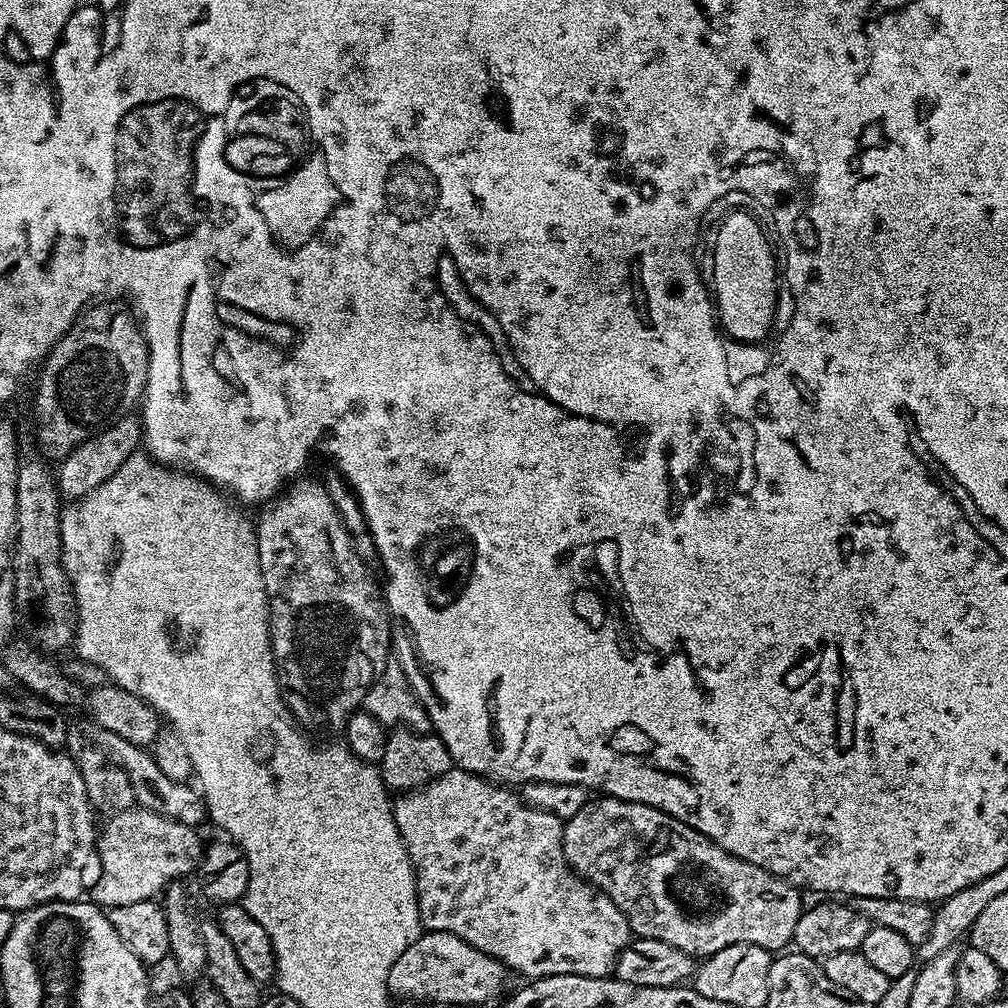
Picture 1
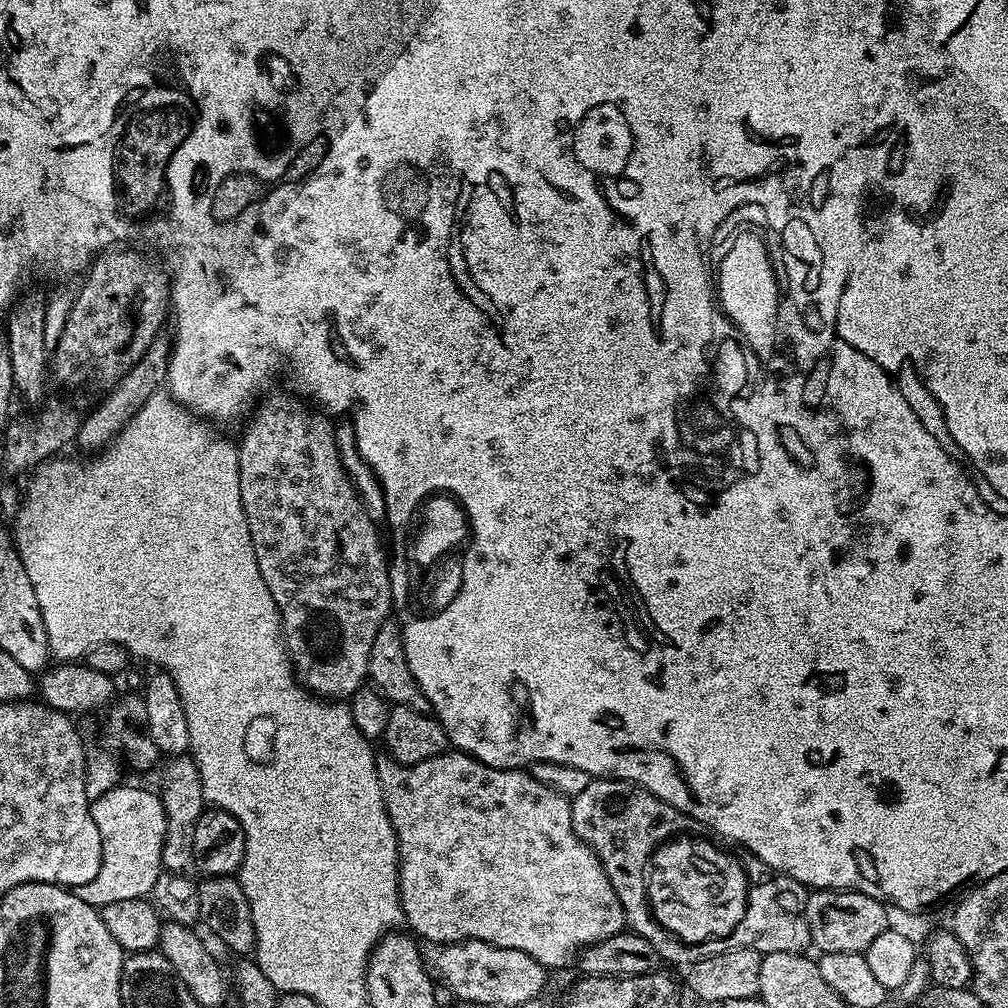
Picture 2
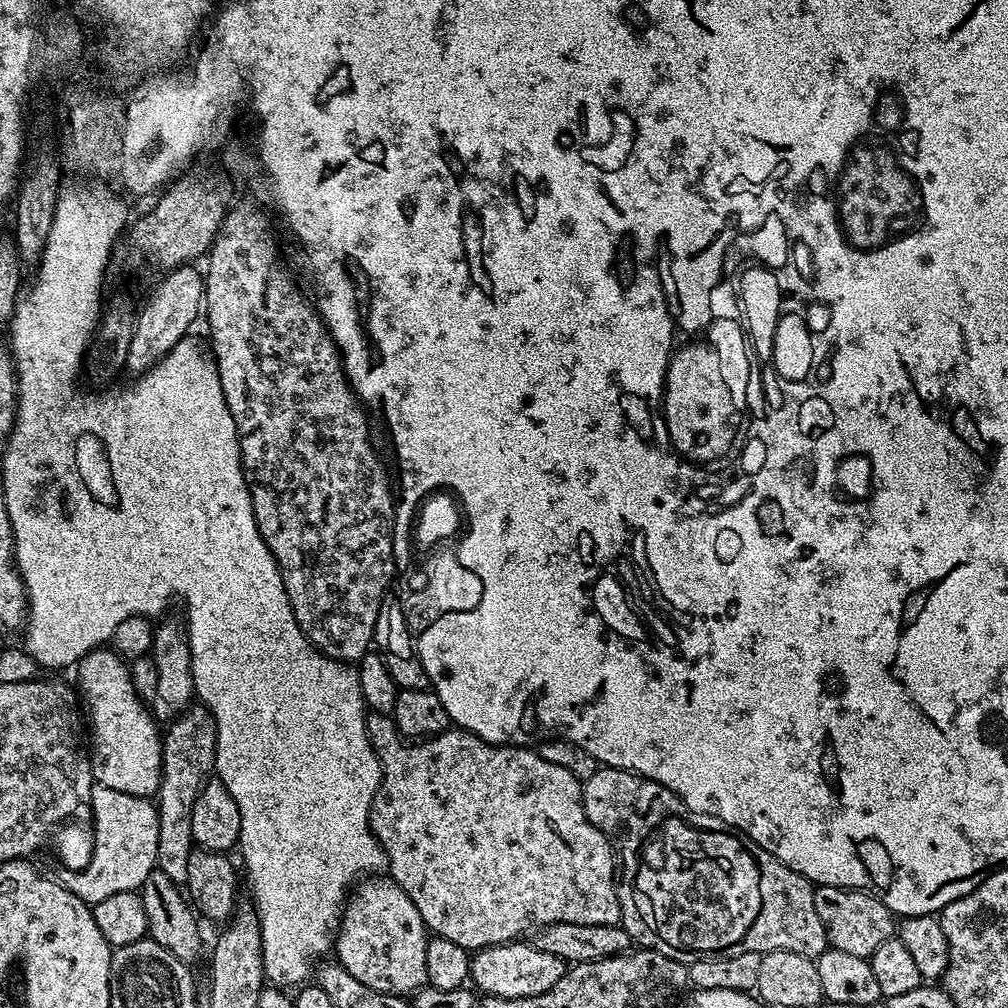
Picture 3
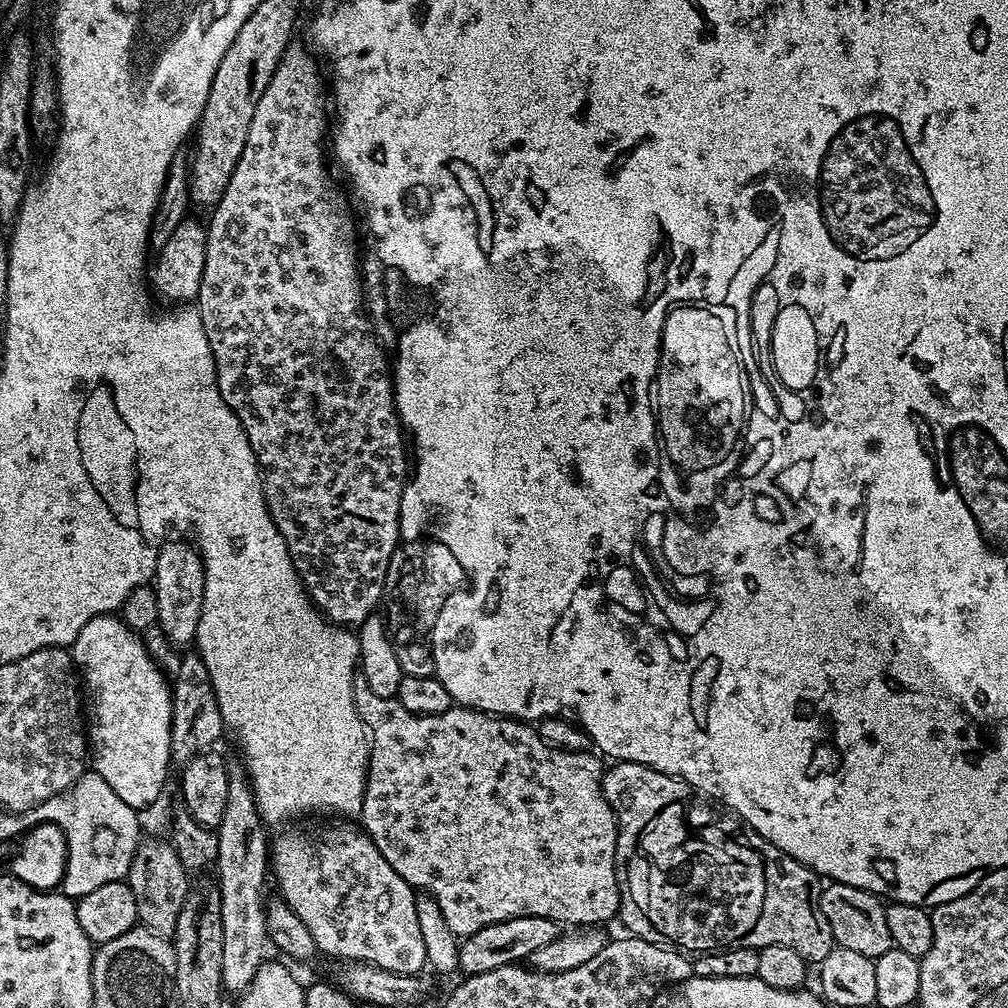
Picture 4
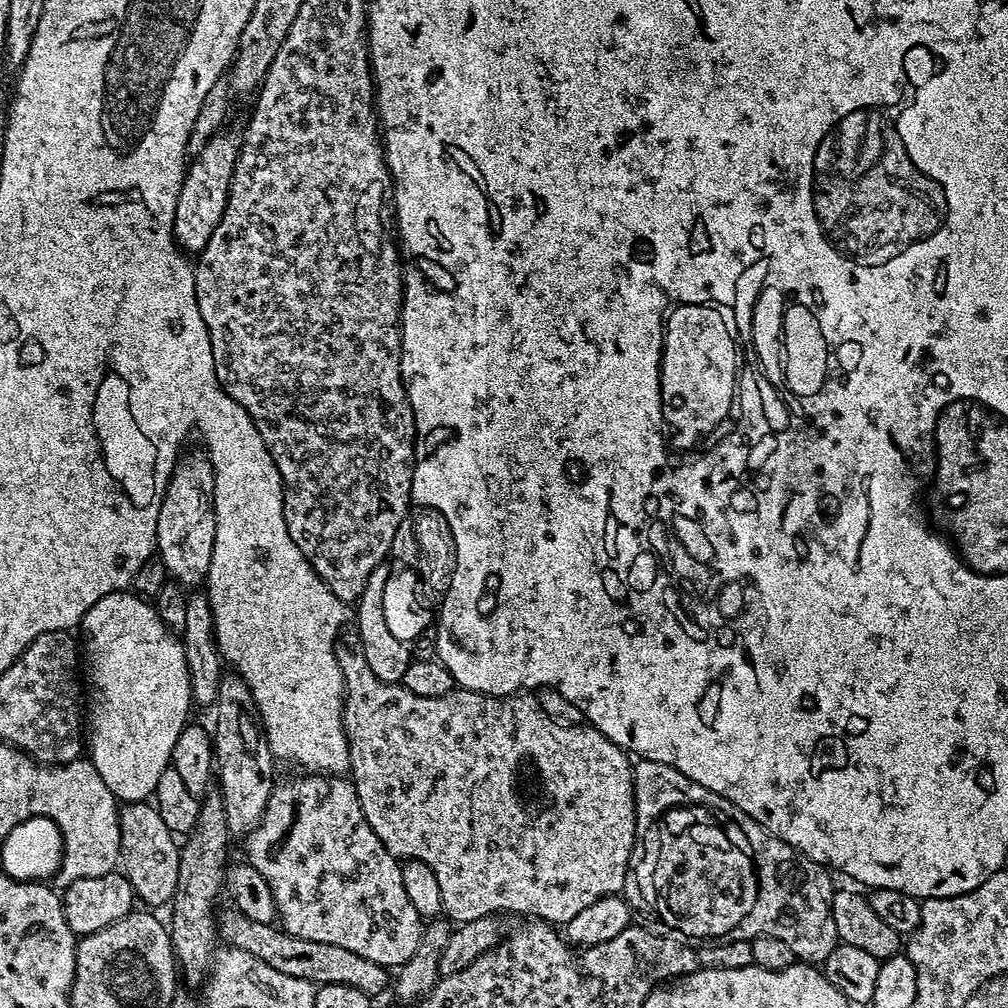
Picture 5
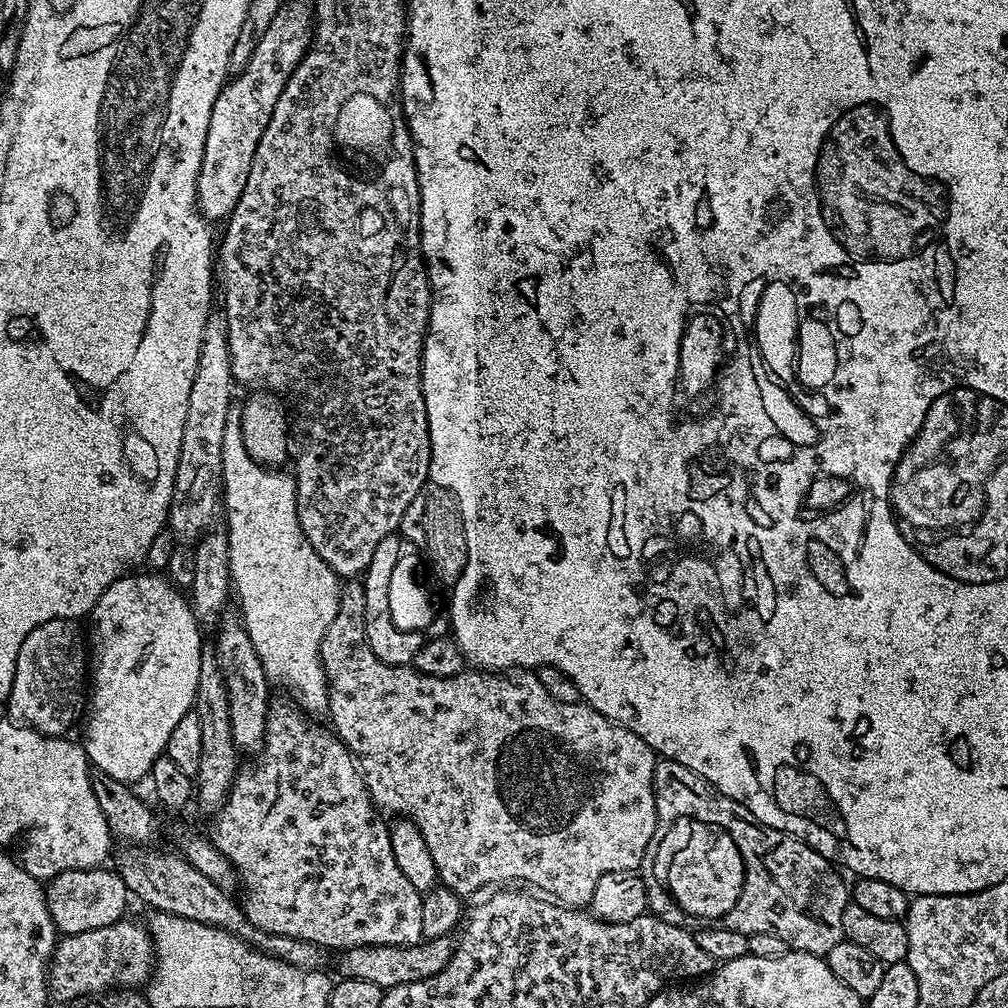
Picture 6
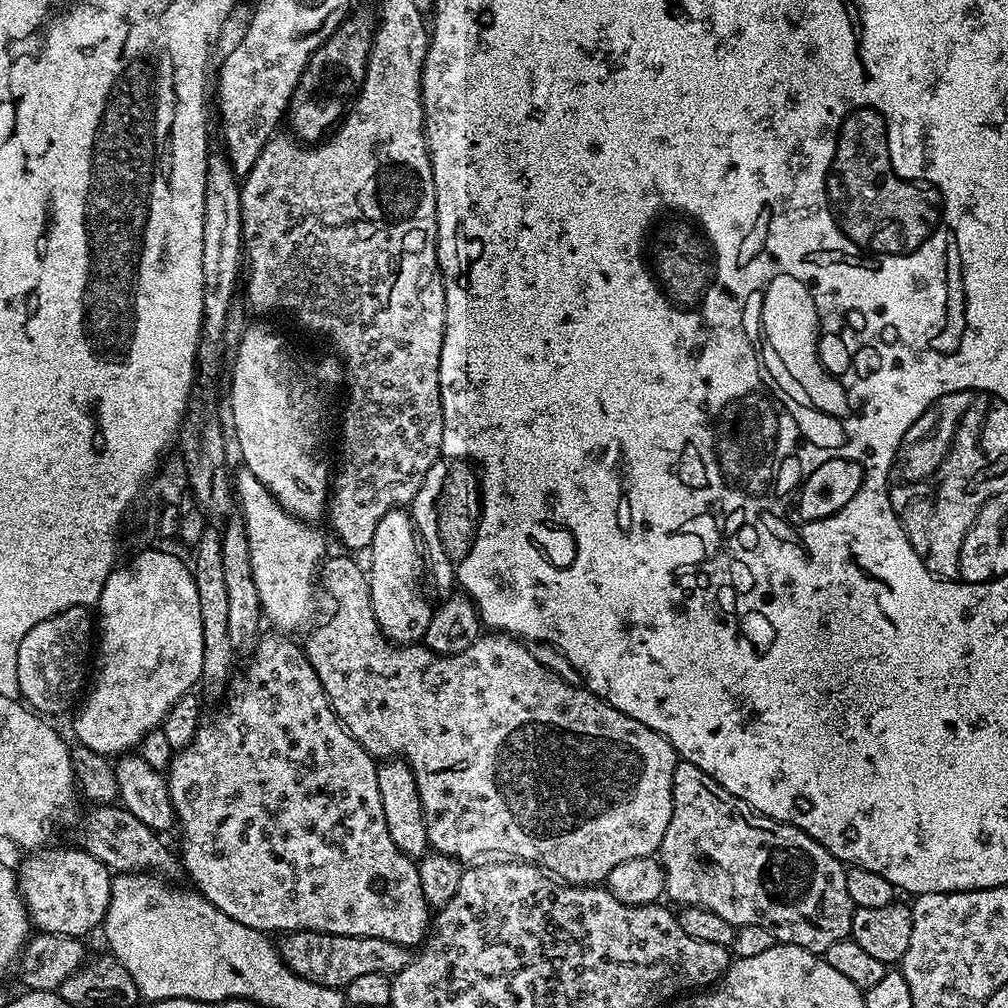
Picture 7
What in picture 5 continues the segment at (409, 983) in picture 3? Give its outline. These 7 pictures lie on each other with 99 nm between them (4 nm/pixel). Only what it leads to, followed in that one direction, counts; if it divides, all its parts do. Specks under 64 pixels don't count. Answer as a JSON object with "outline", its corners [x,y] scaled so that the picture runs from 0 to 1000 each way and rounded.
{"outline":[[[298,768],[295,774],[288,775],[283,782],[271,781],[258,817],[246,826],[244,836],[246,836],[245,856],[256,863],[256,866],[260,867],[260,870],[267,876],[274,896],[276,917],[282,924],[292,927],[296,931],[308,931],[308,935],[327,935],[327,938],[339,938],[343,942],[351,942],[351,946],[359,946],[359,950],[367,950],[367,954],[380,956],[386,962],[402,956],[411,946],[411,942],[415,942],[419,912],[410,896],[403,889],[403,882],[399,877],[398,854],[389,849],[387,843],[383,843],[383,839],[379,839],[375,827],[371,827],[371,823],[367,823],[367,815],[363,815],[363,808],[359,808],[359,800],[355,796],[355,788],[348,773],[337,768]]]}

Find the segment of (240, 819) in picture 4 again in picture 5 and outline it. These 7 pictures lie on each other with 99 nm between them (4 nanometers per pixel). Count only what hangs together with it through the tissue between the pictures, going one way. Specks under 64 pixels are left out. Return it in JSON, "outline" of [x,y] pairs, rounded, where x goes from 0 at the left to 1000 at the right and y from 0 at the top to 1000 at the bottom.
{"outline":[[[219,670],[212,705],[214,722],[212,721],[210,741],[216,782],[218,778],[218,790],[222,793],[222,817],[226,820],[227,830],[242,831],[257,819],[266,799],[272,781],[272,751],[266,739],[266,727],[258,717],[258,705],[252,696],[250,683],[238,671]]]}

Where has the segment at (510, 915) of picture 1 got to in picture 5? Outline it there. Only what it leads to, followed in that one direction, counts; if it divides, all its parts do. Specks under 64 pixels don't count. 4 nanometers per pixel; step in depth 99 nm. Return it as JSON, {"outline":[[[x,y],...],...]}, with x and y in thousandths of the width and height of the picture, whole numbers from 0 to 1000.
{"outline":[[[351,625],[338,626],[333,636],[335,661],[341,670],[341,723],[345,733],[345,760],[347,773],[353,782],[359,808],[367,815],[367,823],[375,827],[379,839],[398,854],[418,853],[427,859],[435,871],[439,897],[439,908],[445,914],[461,917],[479,909],[496,905],[517,905],[520,911],[539,913],[549,919],[559,919],[569,907],[581,903],[595,889],[610,889],[618,886],[624,872],[623,852],[631,837],[631,793],[627,779],[628,755],[605,732],[601,732],[592,722],[572,720],[563,722],[546,712],[542,704],[528,688],[511,690],[480,690],[477,687],[467,687],[453,682],[438,692],[419,692],[419,688],[407,688],[400,678],[379,677],[367,665],[363,657],[363,645],[359,645],[357,631]]]}

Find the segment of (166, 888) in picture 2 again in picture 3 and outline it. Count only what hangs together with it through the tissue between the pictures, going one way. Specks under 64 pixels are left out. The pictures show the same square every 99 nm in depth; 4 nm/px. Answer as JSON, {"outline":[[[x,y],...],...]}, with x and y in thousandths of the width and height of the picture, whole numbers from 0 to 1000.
{"outline":[[[194,696],[183,703],[174,714],[166,719],[167,727],[162,727],[159,735],[159,783],[155,785],[153,797],[157,808],[157,847],[155,848],[155,861],[165,871],[183,879],[186,875],[185,859],[187,859],[188,847],[192,842],[190,824],[188,823],[188,808],[192,804],[192,792],[200,784],[203,774],[211,769],[214,761],[214,717],[208,708],[208,704],[201,698]]]}

